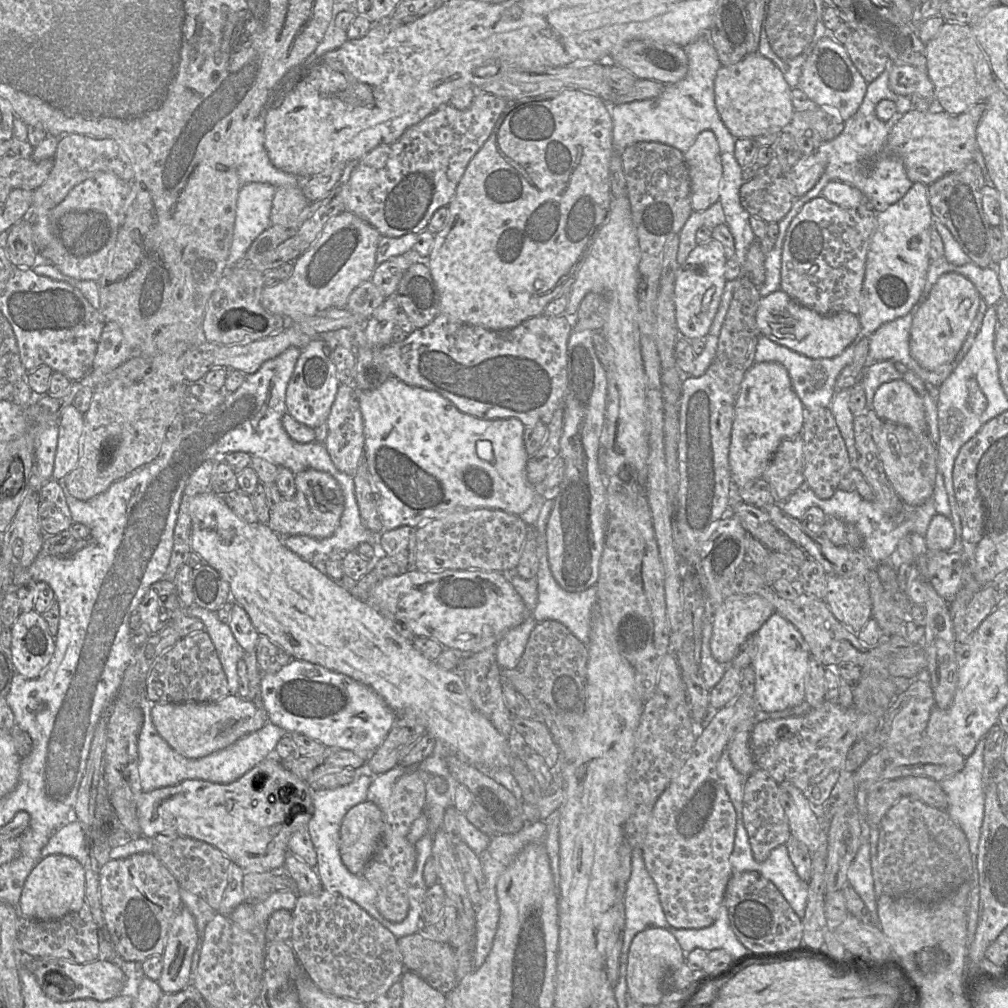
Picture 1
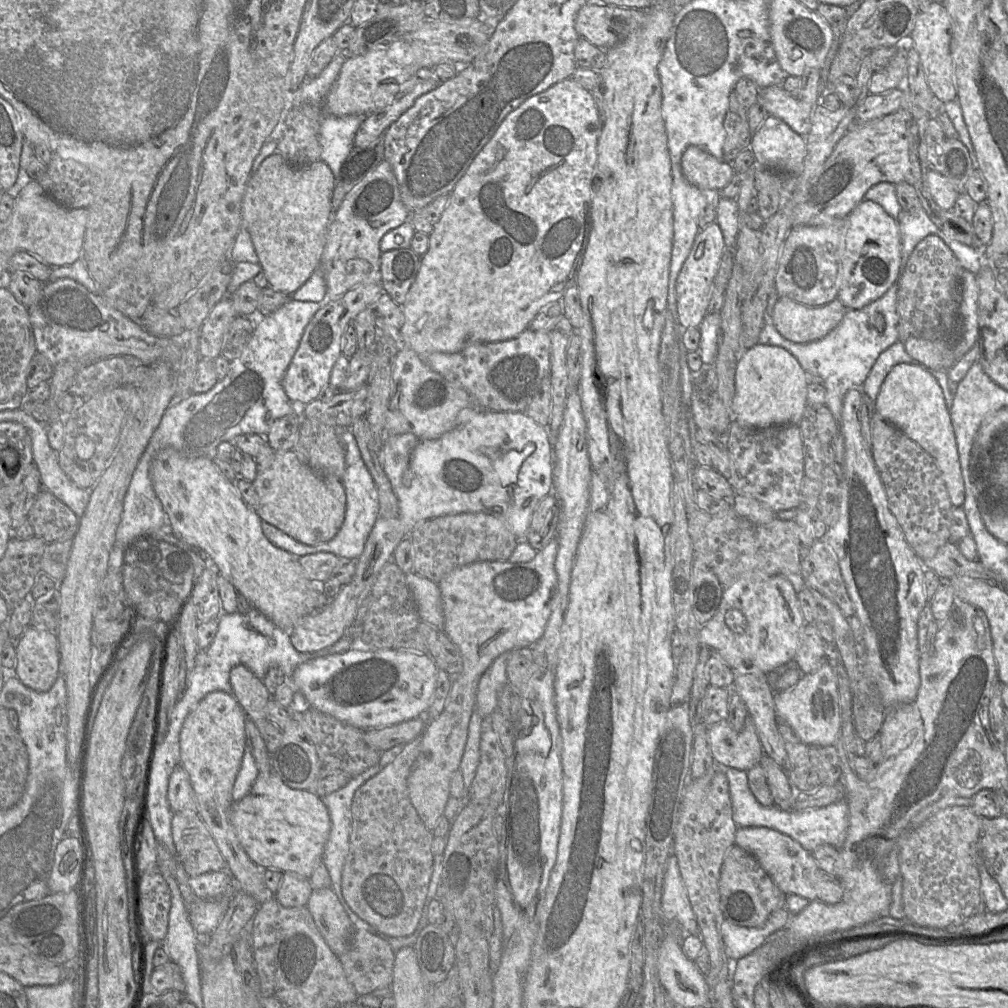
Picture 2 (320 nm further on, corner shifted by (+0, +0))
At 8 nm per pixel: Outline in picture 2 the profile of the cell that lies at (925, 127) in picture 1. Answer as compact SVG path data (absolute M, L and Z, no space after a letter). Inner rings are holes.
M902 108L862 125L853 124L836 144L831 155L819 171L805 184L798 184L788 197L780 196L779 209L790 219L792 226L824 226L836 220L846 219L852 210L865 199L865 193L879 182L914 185L919 171L919 162L909 132L911 116Z

